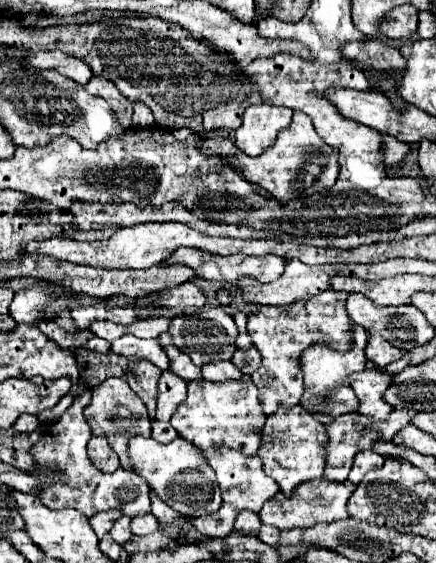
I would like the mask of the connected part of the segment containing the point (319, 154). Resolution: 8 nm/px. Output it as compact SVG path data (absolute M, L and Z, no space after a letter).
M294 112L290 126L280 130L276 142L256 158L242 154L242 150L238 150L234 140L220 136L198 138L198 148L206 156L218 156L224 164L234 166L244 180L264 188L280 204L328 190L334 186L338 176L338 152L330 148L326 142L322 142L322 138L314 130L312 120L304 112Z

